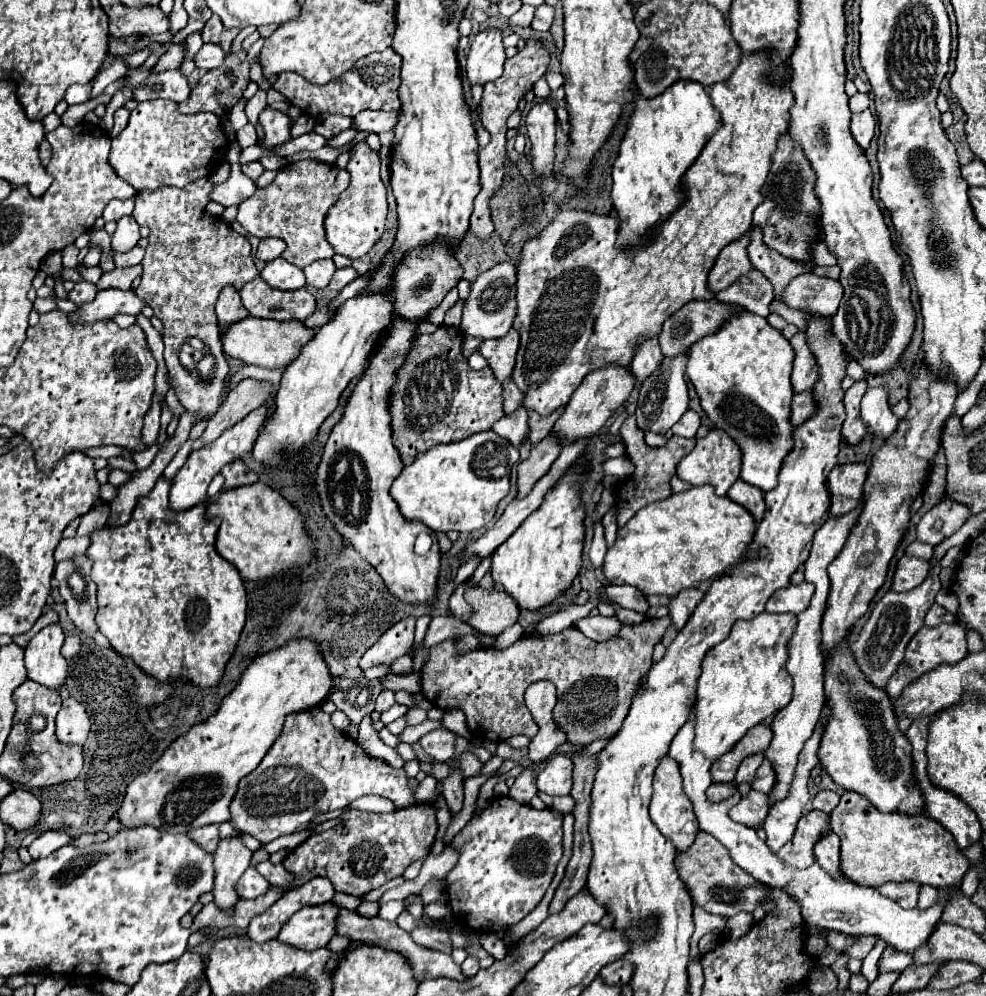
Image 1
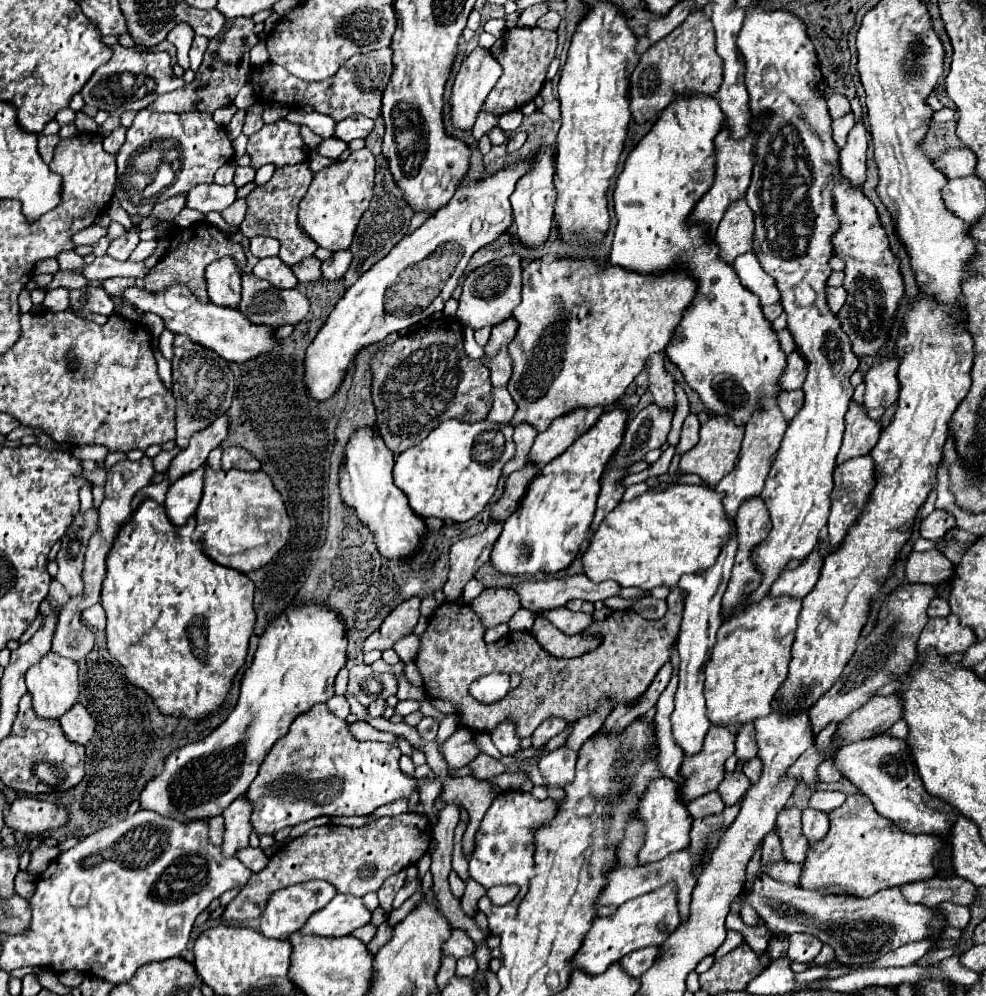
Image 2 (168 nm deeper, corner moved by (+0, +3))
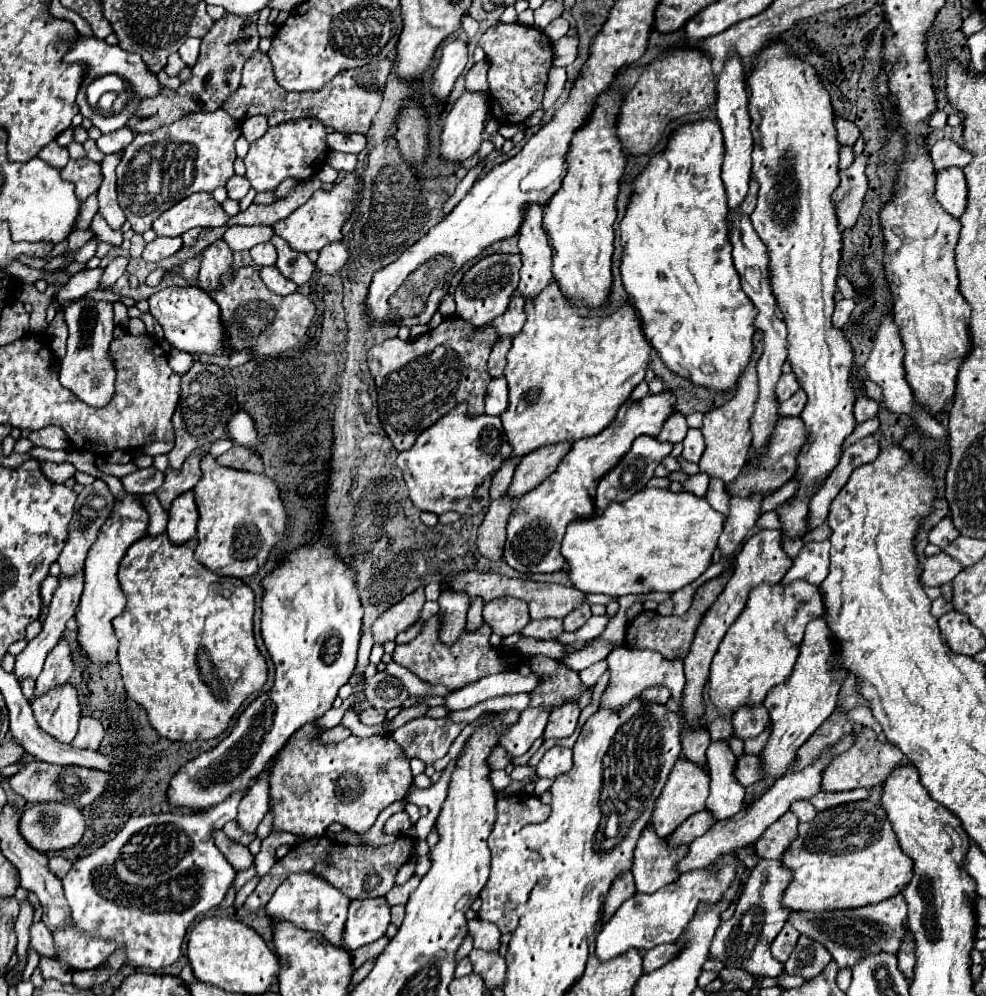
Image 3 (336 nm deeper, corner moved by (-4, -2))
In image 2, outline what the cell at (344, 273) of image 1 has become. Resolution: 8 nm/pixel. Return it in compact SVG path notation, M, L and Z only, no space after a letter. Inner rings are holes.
M348 249L336 251L332 253L330 259L322 261L322 275L326 279L340 279L346 273L346 269L350 267L350 261L352 261L352 253Z

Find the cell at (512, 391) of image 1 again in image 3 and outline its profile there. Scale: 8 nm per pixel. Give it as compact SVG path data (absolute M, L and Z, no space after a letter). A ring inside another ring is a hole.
M504 336L504 338L498 338L496 344L492 346L492 352L490 352L490 358L488 358L488 374L492 378L502 378L504 376L506 354L510 350L510 344L512 344L512 340L508 336Z

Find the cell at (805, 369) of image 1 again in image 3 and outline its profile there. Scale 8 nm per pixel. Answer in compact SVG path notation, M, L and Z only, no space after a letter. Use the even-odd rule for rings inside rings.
M790 372L790 374L782 374L782 378L778 380L776 384L776 396L780 402L788 400L792 394L796 394L800 390L800 384L796 380L796 374Z

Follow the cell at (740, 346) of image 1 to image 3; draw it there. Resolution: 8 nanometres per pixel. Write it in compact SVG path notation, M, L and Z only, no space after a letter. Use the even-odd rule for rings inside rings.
M706 118L706 120L696 120L696 122L688 122L682 124L680 128L676 128L670 136L668 136L668 144L662 152L658 152L642 170L640 176L634 178L632 184L632 196L626 208L626 216L620 222L620 244L622 244L622 262L620 262L620 274L622 274L622 282L626 292L632 296L634 306L642 318L642 328L646 338L652 342L652 346L656 348L656 352L660 354L660 358L664 360L664 364L676 372L678 376L690 378L690 382L694 382L696 386L702 386L706 390L712 392L726 392L732 390L740 376L744 374L746 366L750 364L750 358L754 356L754 342L752 342L752 334L754 334L754 318L756 318L756 310L754 304L750 302L750 298L744 294L744 290L740 288L740 278L738 272L732 264L732 250L730 250L730 240L728 240L728 226L726 226L726 214L728 214L728 206L726 206L726 194L724 194L724 184L722 178L718 176L718 168L722 168L722 158L724 158L724 142L722 142L722 132L720 126L714 118Z

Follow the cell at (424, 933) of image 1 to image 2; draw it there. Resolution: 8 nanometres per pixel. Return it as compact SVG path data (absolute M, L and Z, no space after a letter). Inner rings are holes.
M452 929L452 935L442 945L442 951L444 951L444 955L452 955L452 957L460 959L464 955L472 955L474 953L474 943L466 937L466 933L462 933L458 929Z

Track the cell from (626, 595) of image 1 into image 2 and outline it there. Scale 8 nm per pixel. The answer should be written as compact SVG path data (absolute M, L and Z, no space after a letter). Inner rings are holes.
M572 575L546 581L520 581L512 585L512 589L520 595L522 607L532 613L564 607L572 599L594 603L620 593L620 587L614 585L614 581L594 583L586 579L586 575Z

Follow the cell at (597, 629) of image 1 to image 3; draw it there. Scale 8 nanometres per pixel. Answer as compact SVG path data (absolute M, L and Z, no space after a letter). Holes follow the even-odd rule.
M542 618L542 620L530 620L526 628L522 630L524 636L534 636L540 640L552 640L564 632L562 620L558 618Z

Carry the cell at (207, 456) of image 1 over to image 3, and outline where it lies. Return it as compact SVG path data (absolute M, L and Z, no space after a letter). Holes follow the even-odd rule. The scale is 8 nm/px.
M194 490L178 496L170 508L168 520L168 538L174 544L184 544L196 536L196 522L198 522L198 508L194 502Z

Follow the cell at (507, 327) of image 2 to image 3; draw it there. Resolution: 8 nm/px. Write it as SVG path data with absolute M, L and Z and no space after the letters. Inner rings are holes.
M514 292L512 294L512 298L510 298L510 306L508 306L508 310L502 314L502 316L498 316L494 322L492 322L492 326L496 328L496 332L500 334L500 336L518 336L518 332L522 332L522 324L526 322L526 314L524 314L524 298L518 294L518 292Z

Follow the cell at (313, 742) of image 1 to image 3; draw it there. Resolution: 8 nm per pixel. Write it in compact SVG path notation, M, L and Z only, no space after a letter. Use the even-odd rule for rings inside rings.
M314 722L310 726L302 726L302 730L296 730L290 736L284 750L278 752L278 762L274 762L274 770L270 770L268 778L270 812L274 816L272 828L304 838L314 838L322 836L330 824L340 822L354 832L366 832L386 806L396 800L404 800L414 778L410 772L410 758L406 758L406 754L398 750L398 744L394 744L394 738L390 738L390 734L374 734L370 738L350 736L342 742L322 744L322 732L324 730Z

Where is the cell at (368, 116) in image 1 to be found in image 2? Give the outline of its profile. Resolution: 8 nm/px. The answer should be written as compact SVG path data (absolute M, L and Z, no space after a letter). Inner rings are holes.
M354 115L354 117L348 117L346 121L340 121L334 127L332 137L342 139L344 143L350 143L352 139L366 139L370 131L372 131L372 119L362 117L362 115Z

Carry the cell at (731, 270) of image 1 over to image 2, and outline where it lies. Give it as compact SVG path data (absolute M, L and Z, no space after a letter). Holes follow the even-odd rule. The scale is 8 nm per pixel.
M742 197L726 209L716 229L714 239L720 245L720 257L726 263L732 263L734 257L738 257L742 251L746 253L746 249L752 249L750 237L754 237L754 215Z

